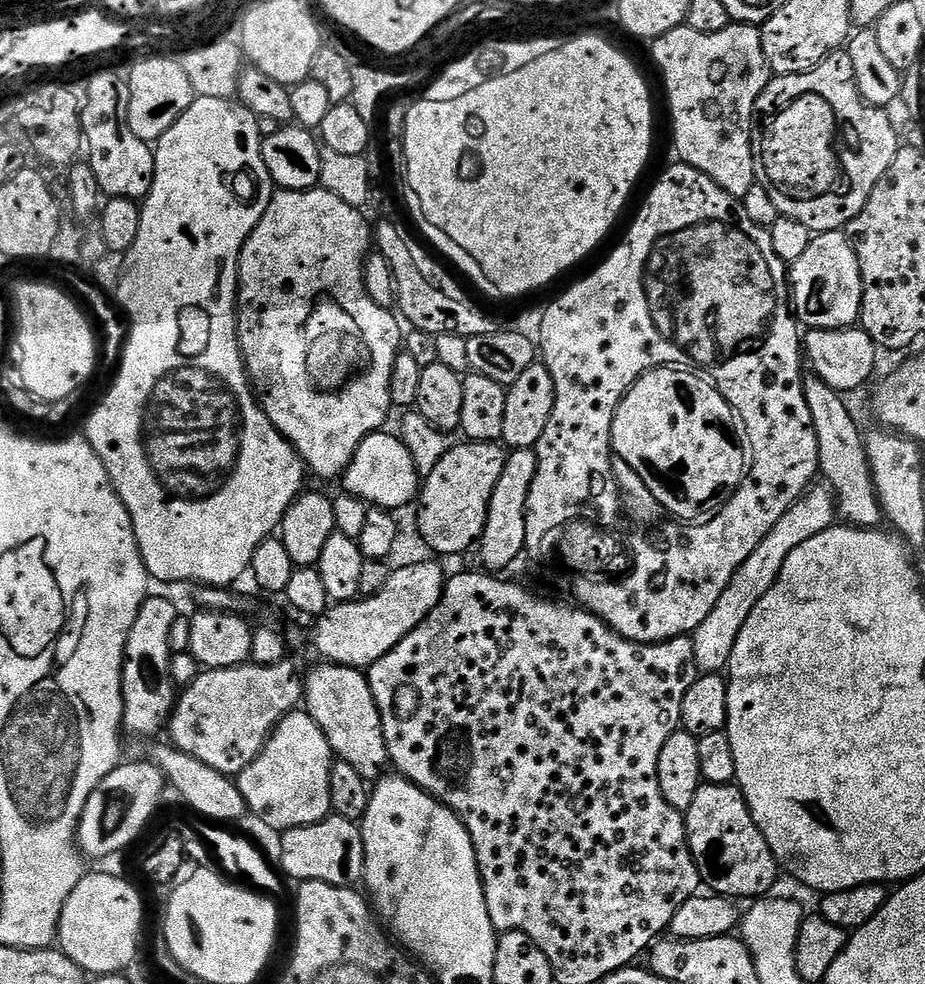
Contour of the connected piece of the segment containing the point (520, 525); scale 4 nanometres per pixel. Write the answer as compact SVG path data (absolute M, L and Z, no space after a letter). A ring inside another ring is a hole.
M535 447L518 448L507 453L502 466L502 478L498 478L498 486L494 486L494 494L490 494L490 506L486 514L486 526L482 530L478 541L480 548L480 560L485 569L492 574L503 573L503 568L508 568L521 555L525 555L527 549L526 540L526 510L527 498L530 493L531 482L534 480L535 471L538 470L538 458Z

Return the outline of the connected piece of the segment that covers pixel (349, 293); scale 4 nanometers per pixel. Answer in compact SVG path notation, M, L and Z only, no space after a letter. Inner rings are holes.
M319 186L310 189L309 192L280 190L273 195L270 206L266 206L266 214L262 214L258 226L244 243L244 249L240 251L236 333L240 339L240 352L244 355L244 366L248 369L252 381L252 390L256 393L260 408L270 418L270 422L291 442L296 453L302 457L307 471L311 475L313 472L314 475L321 476L324 480L332 480L335 476L336 479L343 477L360 443L387 425L384 423L388 420L388 411L393 411L394 408L390 398L390 378L396 356L402 351L401 321L389 309L378 306L378 302L370 298L364 285L364 262L368 259L374 244L374 232L370 224L368 228L368 220L364 214L361 209L350 206L350 202L342 202L342 198L330 194Z

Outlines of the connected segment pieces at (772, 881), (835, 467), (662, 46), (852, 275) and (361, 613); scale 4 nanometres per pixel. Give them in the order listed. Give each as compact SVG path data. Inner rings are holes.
M701 783L686 813L688 845L701 881L717 896L766 897L776 884L778 865L762 830L754 822L748 803L735 783Z
M815 374L805 375L804 397L806 406L810 406L810 418L818 438L819 475L828 479L826 484L834 493L839 519L858 528L876 528L882 520L880 495L876 493L876 483L872 481L865 433L860 433L844 401L847 399Z
M733 22L718 34L698 34L698 30L681 26L651 41L652 60L664 75L664 92L672 111L672 144L683 163L706 174L726 194L743 198L756 184L756 167L752 153L756 99L766 90L774 73L766 62L762 38L755 24Z
M843 231L813 235L802 258L790 266L790 300L799 323L809 329L853 327L860 318L863 289L858 254Z
M427 558L418 565L397 568L389 574L389 581L382 590L373 596L364 596L348 601L346 604L333 603L323 616L315 621L312 644L316 647L319 659L334 664L345 664L347 668L367 670L378 658L382 658L406 634L420 625L438 606L444 593L446 571L435 559Z

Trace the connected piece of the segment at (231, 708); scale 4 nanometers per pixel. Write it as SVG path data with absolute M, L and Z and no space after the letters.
M285 658L285 660L277 664L253 664L249 662L247 664L239 664L237 668L210 668L201 671L195 682L187 685L187 687L179 693L176 701L176 709L172 711L172 719L169 720L166 725L166 732L172 735L172 737L170 737L171 743L175 745L175 747L182 749L186 754L192 755L200 762L204 762L207 766L213 767L214 770L220 771L223 775L231 778L239 777L240 772L246 770L246 766L250 766L250 762L254 762L254 758L258 758L258 754L266 746L270 734L278 726L280 719L282 719L287 712L297 711L298 705L304 698L304 678L305 673L302 671L302 668L300 672L299 666L292 661L292 658Z

